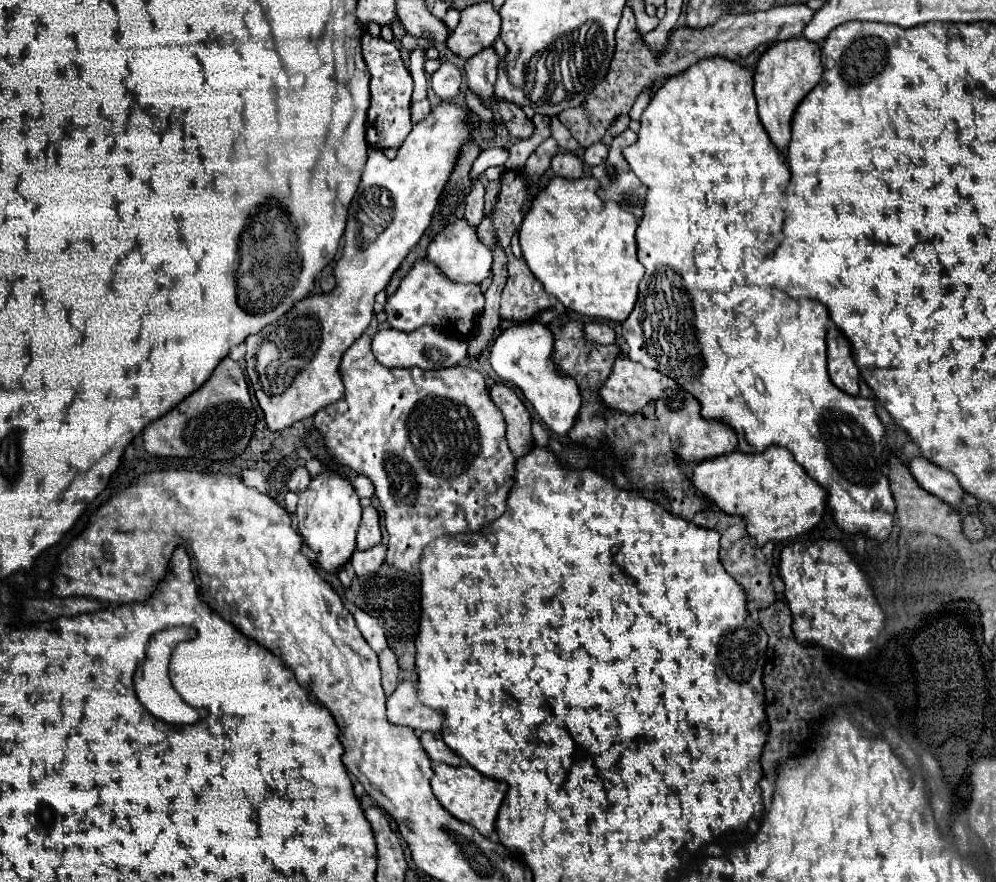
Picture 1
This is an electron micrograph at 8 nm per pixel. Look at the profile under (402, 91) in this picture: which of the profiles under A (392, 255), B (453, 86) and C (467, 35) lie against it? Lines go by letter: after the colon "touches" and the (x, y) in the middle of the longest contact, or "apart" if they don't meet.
A: touches (405, 138)
B: apart
C: apart

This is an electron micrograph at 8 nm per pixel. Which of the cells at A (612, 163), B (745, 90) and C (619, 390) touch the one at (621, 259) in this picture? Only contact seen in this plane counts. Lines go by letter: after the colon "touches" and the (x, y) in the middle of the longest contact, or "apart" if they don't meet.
A: touches (622, 208)
B: touches (643, 274)
C: apart

